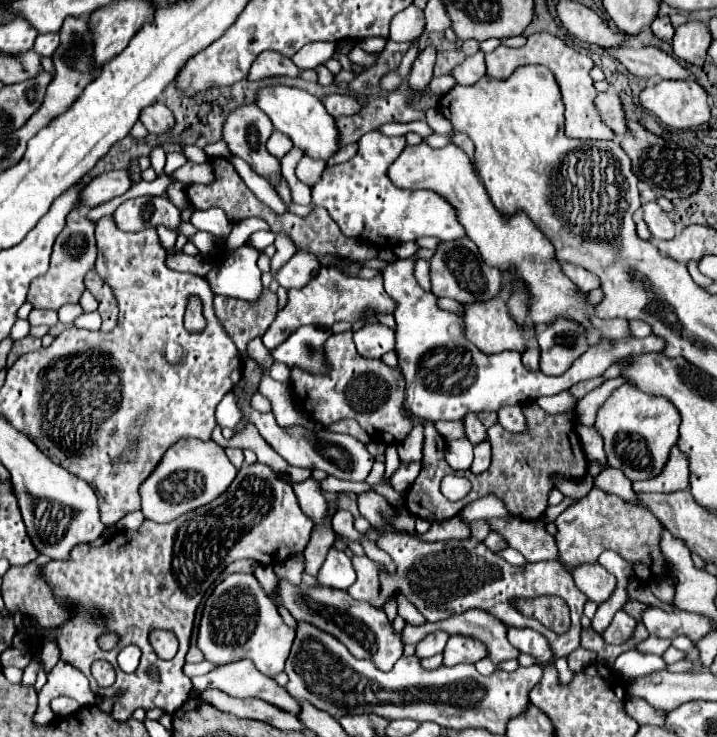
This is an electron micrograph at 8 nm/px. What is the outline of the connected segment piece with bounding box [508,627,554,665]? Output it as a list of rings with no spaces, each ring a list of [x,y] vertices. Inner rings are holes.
[[[508,629],[508,641],[520,651],[528,653],[536,659],[538,665],[548,665],[554,661],[554,653],[546,641],[544,635],[532,631],[532,629]]]

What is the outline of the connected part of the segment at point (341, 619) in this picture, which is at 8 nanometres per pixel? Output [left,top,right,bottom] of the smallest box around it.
[274,579,402,671]

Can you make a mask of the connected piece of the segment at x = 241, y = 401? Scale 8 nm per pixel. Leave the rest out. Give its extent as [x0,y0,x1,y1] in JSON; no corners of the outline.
[236,359,374,481]

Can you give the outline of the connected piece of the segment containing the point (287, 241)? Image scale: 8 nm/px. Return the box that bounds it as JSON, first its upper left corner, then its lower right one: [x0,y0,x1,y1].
[270,231,296,275]

